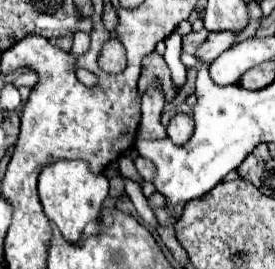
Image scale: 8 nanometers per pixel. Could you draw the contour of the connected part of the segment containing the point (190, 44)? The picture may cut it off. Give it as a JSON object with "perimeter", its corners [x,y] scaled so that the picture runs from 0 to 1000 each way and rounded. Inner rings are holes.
{"perimeter":[[[745,104],[724,112],[724,119],[695,119],[695,126],[665,134],[665,186],[673,186],[680,201],[709,201],[716,178],[731,171],[731,156],[738,156],[745,141],[753,141],[753,112],[745,112]]]}

